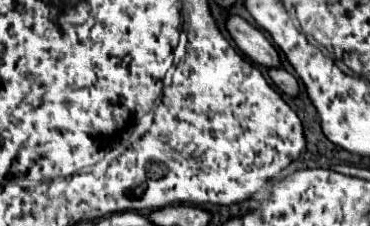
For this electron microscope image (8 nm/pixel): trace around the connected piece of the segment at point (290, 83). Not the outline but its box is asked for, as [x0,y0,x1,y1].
[268,70,300,96]

